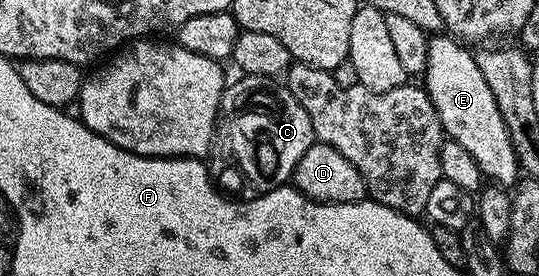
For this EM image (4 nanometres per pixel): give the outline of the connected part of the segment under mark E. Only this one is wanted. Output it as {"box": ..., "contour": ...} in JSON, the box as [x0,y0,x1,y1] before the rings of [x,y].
{"box":[426,37,522,189],"contour":[[[444,37],[428,40],[426,90],[436,106],[444,134],[470,152],[470,157],[478,161],[480,174],[485,180],[504,189],[511,188],[521,178],[522,168],[516,159],[510,133],[502,121],[502,113],[498,113],[494,93],[490,93],[490,85],[486,85],[486,77],[482,77],[482,69],[478,69],[475,54],[467,51],[464,48],[467,46],[461,45],[455,38],[440,38]]]}

